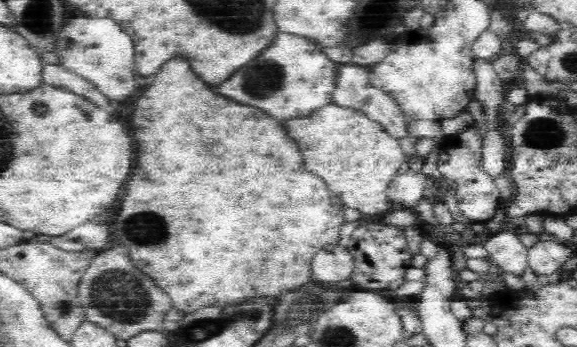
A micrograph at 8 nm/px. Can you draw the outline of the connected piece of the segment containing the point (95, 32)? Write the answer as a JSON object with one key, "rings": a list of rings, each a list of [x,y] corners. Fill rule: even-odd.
{"rings":[[[77,17],[59,39],[59,53],[63,53],[63,67],[79,73],[81,77],[93,81],[101,93],[111,99],[125,99],[135,89],[135,45],[123,27],[109,17]]]}

